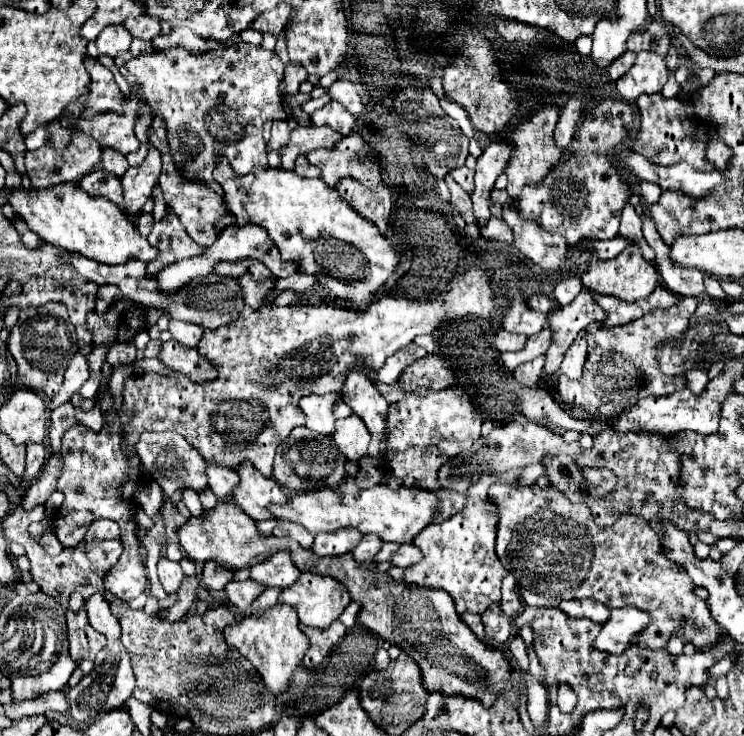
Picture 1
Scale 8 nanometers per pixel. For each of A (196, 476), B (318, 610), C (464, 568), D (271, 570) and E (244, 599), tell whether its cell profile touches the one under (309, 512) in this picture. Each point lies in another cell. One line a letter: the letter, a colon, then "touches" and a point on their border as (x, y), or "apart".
A: apart
B: apart
C: touches (422, 529)
D: apart
E: apart

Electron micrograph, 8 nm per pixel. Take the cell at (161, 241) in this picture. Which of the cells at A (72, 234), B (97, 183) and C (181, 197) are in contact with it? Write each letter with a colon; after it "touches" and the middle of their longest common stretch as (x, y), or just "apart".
A: touches (154, 247)
B: apart
C: touches (185, 229)

